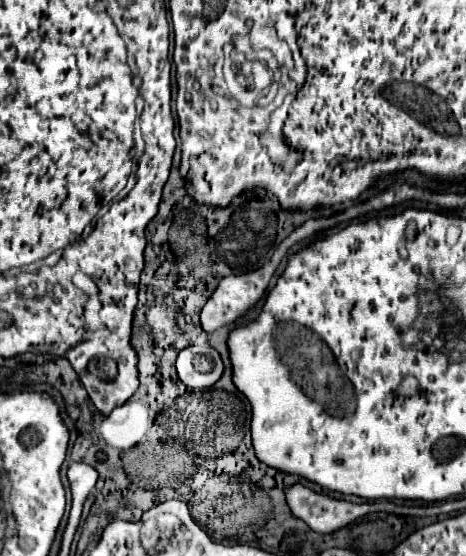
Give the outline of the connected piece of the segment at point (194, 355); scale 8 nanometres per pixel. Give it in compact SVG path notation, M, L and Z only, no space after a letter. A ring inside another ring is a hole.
M193 344L179 352L177 372L185 386L189 388L209 388L223 374L223 360L219 352L211 346Z

